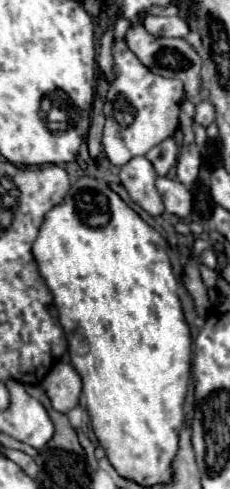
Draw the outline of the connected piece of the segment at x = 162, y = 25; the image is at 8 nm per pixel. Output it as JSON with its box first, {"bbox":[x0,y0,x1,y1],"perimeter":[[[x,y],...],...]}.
{"bbox":[143,17,189,37],"perimeter":[[[145,17],[143,27],[157,37],[185,37],[189,33],[189,25],[183,17]]]}

